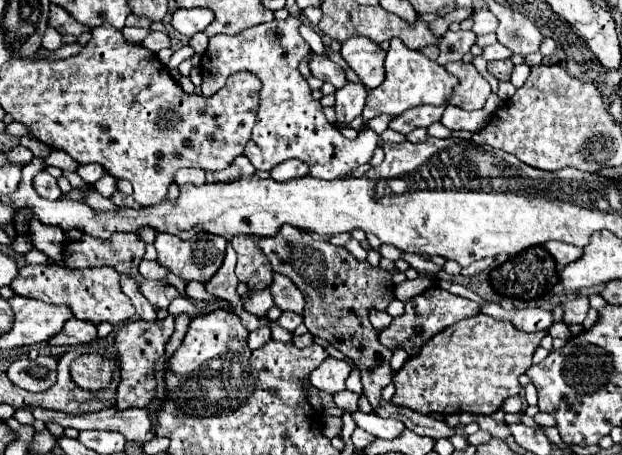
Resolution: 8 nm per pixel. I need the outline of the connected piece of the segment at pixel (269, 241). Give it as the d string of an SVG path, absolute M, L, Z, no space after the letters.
M284 225L284 229L280 229L276 237L264 237L264 241L258 241L258 245L272 263L272 269L284 273L302 291L306 301L304 323L308 331L314 337L326 339L332 347L350 357L350 361L360 369L364 395L372 403L376 415L400 419L406 425L406 429L434 439L448 439L456 433L456 429L448 429L444 421L432 419L412 409L398 407L392 401L382 399L382 389L388 383L392 383L392 353L388 353L388 349L380 345L380 341L376 341L378 331L372 327L368 311L370 307L384 311L388 303L394 299L394 283L390 271L372 267L368 261L358 261L344 247L330 245L326 237L314 233L300 233L290 225Z

